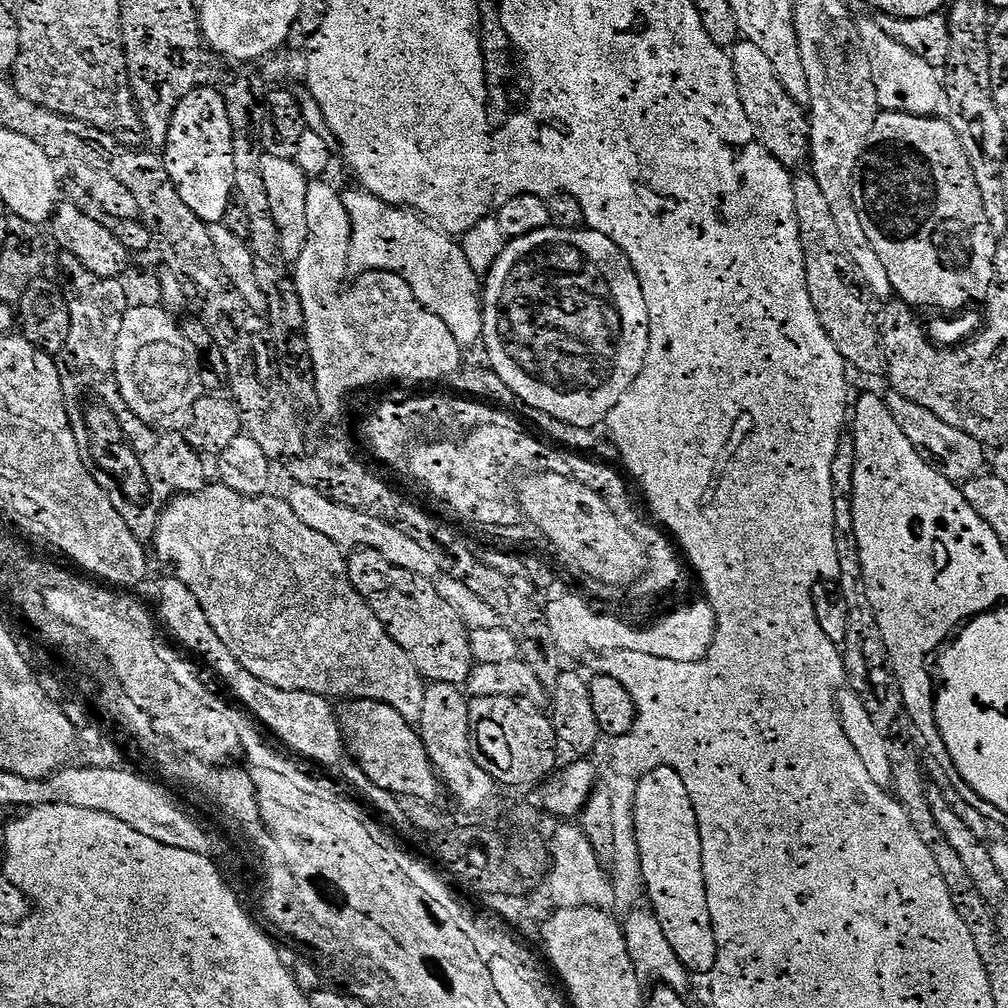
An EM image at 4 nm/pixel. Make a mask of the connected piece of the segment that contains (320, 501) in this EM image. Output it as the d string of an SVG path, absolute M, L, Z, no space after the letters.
M293 487L293 492L288 496L291 515L295 516L302 526L310 526L318 534L322 534L325 541L336 544L345 544L348 550L367 550L377 552L386 562L398 566L402 570L416 574L421 570L422 557L414 546L414 542L407 540L403 534L386 522L378 522L378 518L370 518L370 514L362 514L358 510L350 510L350 506L342 506L330 498L313 492L310 488Z

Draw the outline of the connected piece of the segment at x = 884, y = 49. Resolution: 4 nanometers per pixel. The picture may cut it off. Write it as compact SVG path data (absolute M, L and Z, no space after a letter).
M872 18L859 21L858 40L868 56L874 90L883 111L915 116L936 116L939 113L942 76L941 73L940 76L936 73L939 71L934 70L933 64L906 50L906 46L902 46L900 42L894 42L894 38L890 38Z

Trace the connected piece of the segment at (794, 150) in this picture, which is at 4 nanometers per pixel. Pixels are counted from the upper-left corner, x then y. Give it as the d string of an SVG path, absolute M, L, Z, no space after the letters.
M737 39L731 45L730 55L738 86L738 98L742 98L742 110L746 110L746 118L754 126L756 139L762 147L768 149L774 159L782 162L785 168L796 170L796 167L803 160L805 163L810 156L810 120L805 109L786 94L782 82L778 82L778 74L774 74L774 66L770 66L770 58L766 58L766 53L758 50L754 42Z

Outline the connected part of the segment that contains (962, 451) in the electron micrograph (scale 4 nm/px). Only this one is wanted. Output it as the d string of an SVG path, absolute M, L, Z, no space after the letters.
M889 391L884 396L884 405L894 418L894 422L898 424L898 430L902 430L902 434L906 434L906 438L910 438L910 446L914 446L914 450L918 450L920 457L941 472L946 479L963 482L981 475L985 471L985 445L970 438L970 434L966 434L954 426L946 426L946 422L942 422L942 418L938 418L938 414L930 414L930 410L918 406L918 402L910 402L910 398L902 398L902 394L897 392Z

